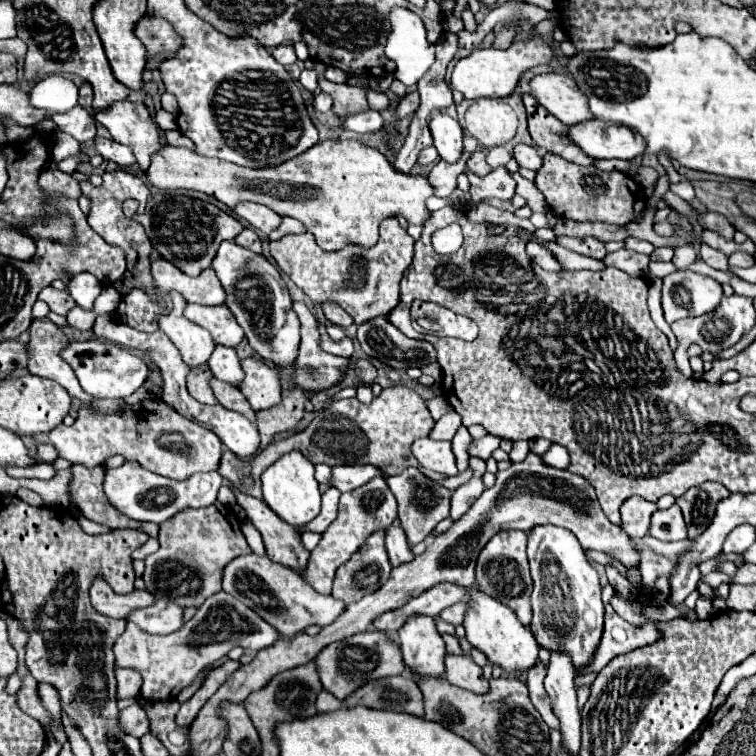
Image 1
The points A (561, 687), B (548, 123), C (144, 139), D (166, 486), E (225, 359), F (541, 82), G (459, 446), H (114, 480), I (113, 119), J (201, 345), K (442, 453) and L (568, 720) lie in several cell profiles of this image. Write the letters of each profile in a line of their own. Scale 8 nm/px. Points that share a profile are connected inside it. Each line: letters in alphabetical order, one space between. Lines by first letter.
A L
B
C I
D H
E
F
G
J
K

